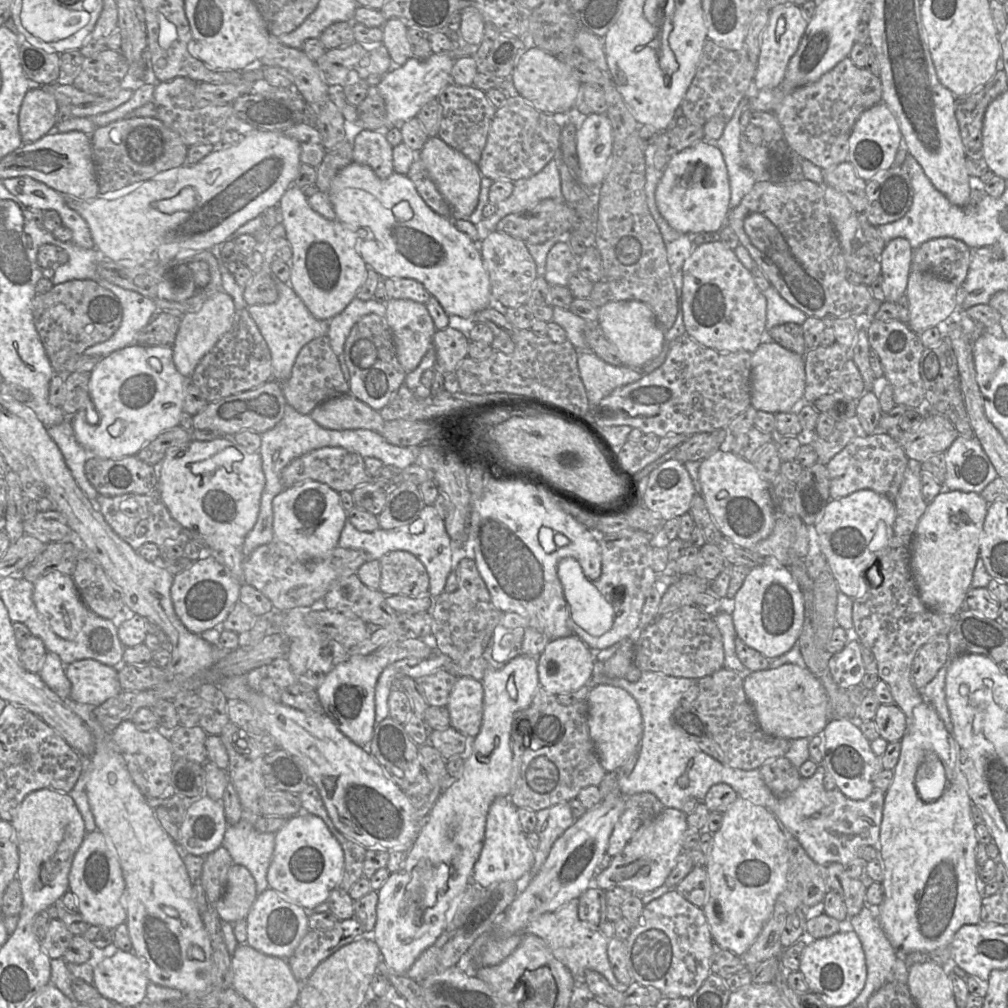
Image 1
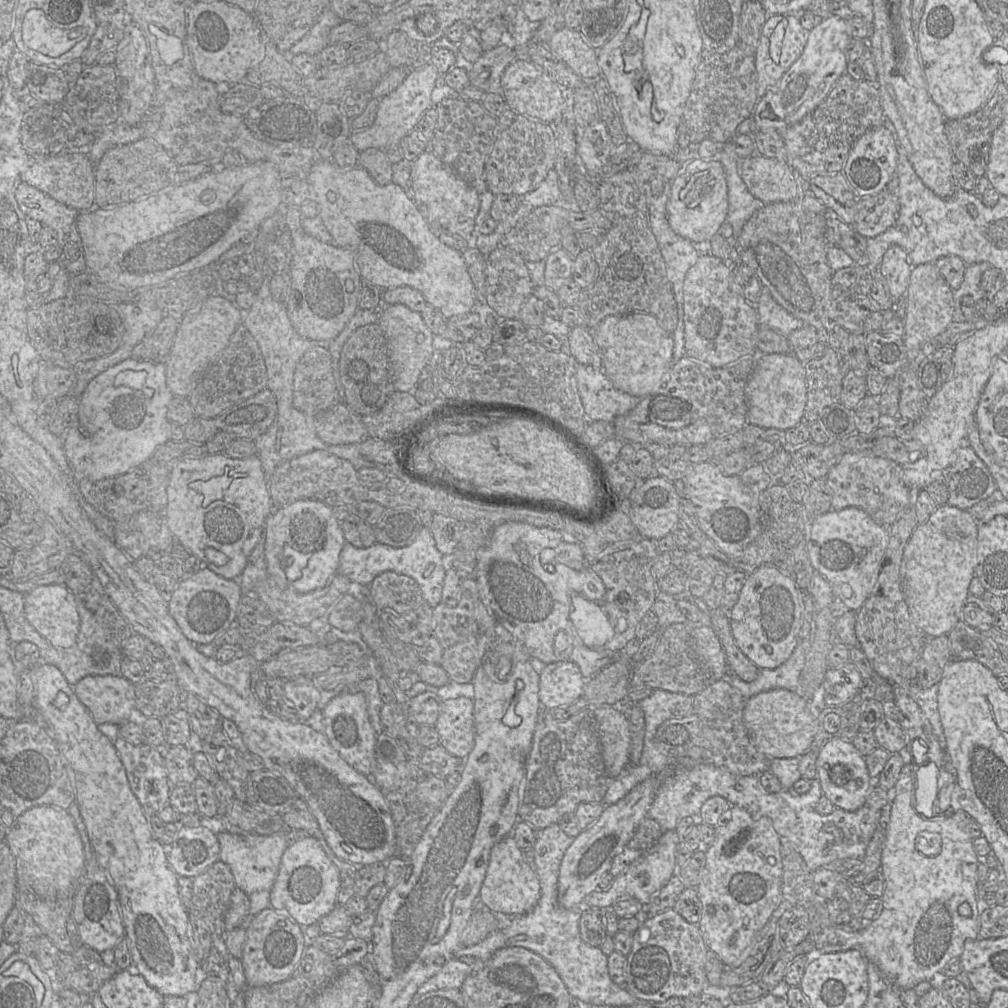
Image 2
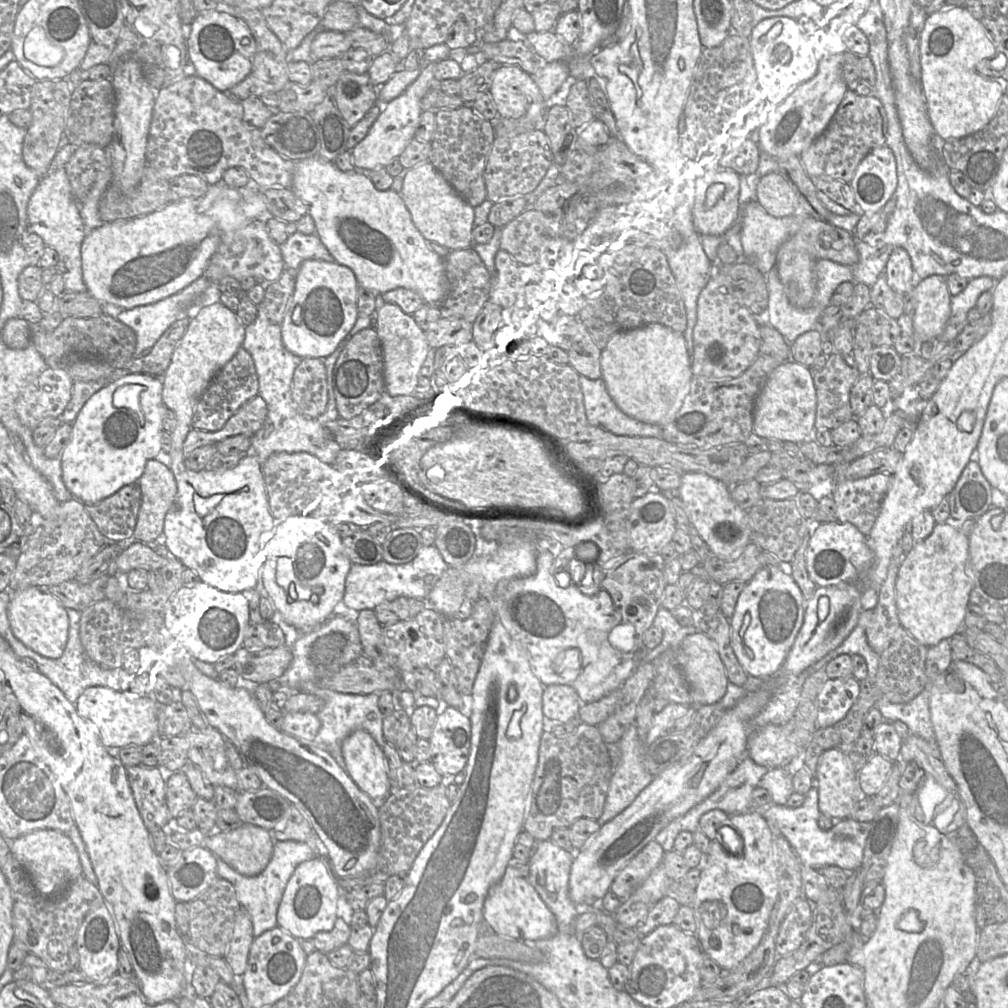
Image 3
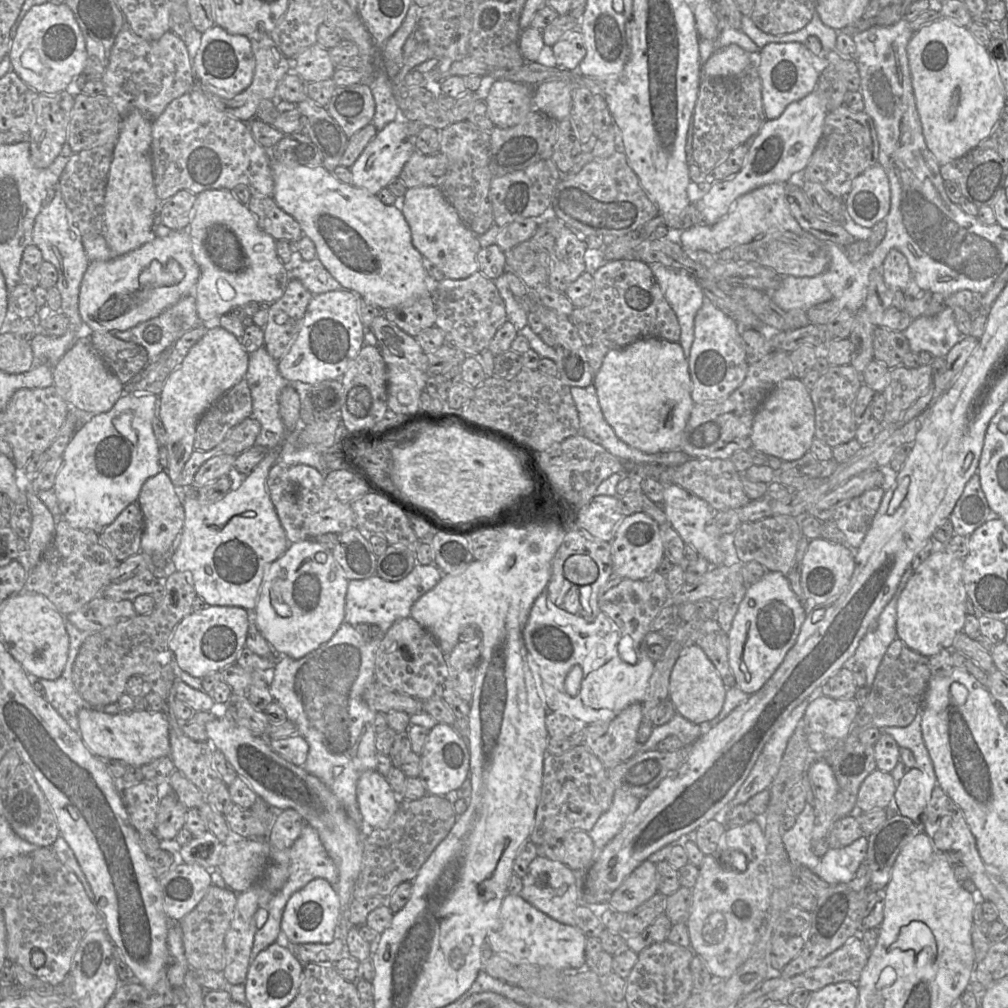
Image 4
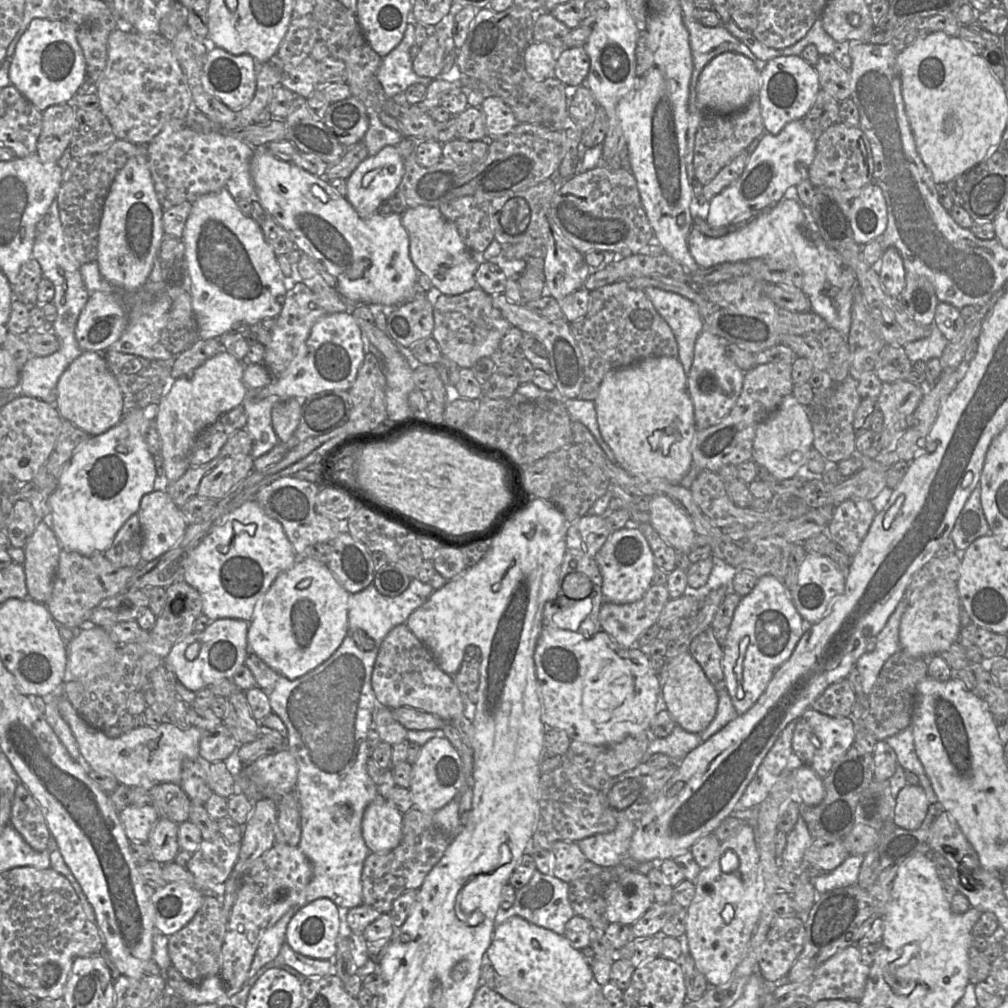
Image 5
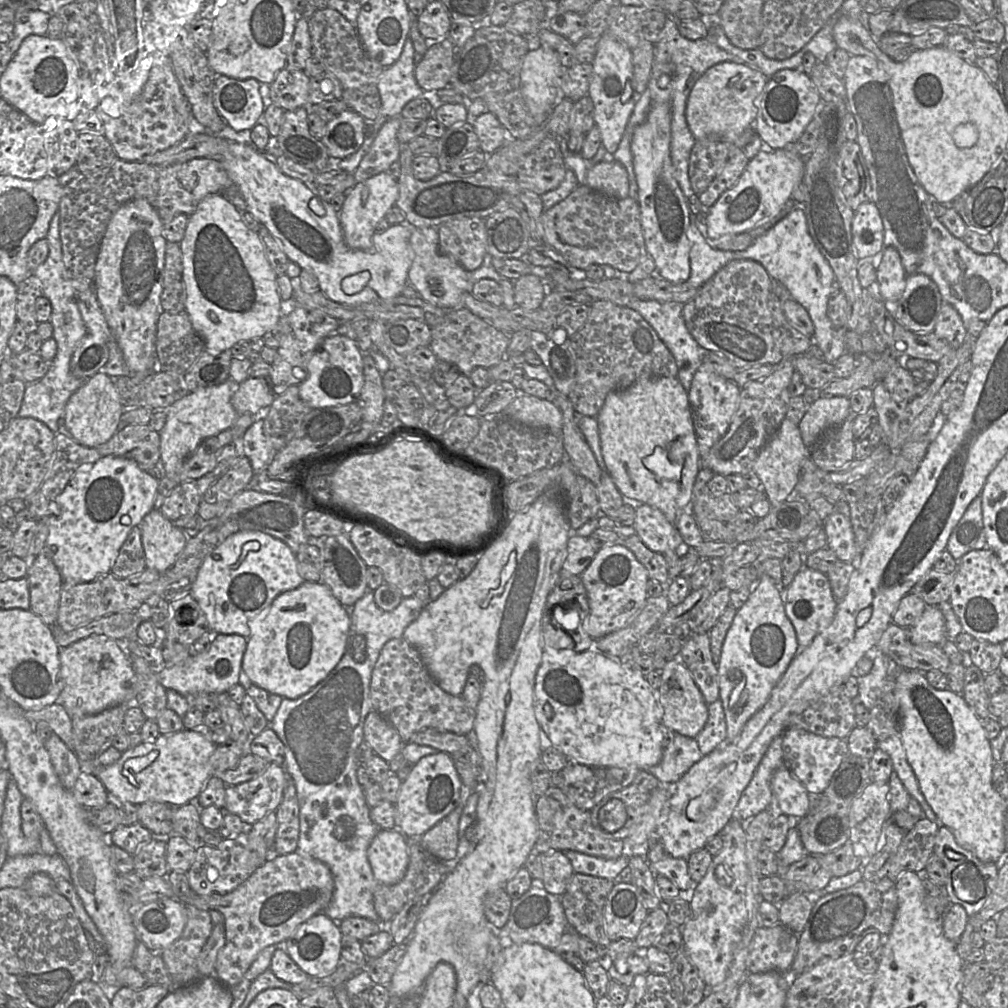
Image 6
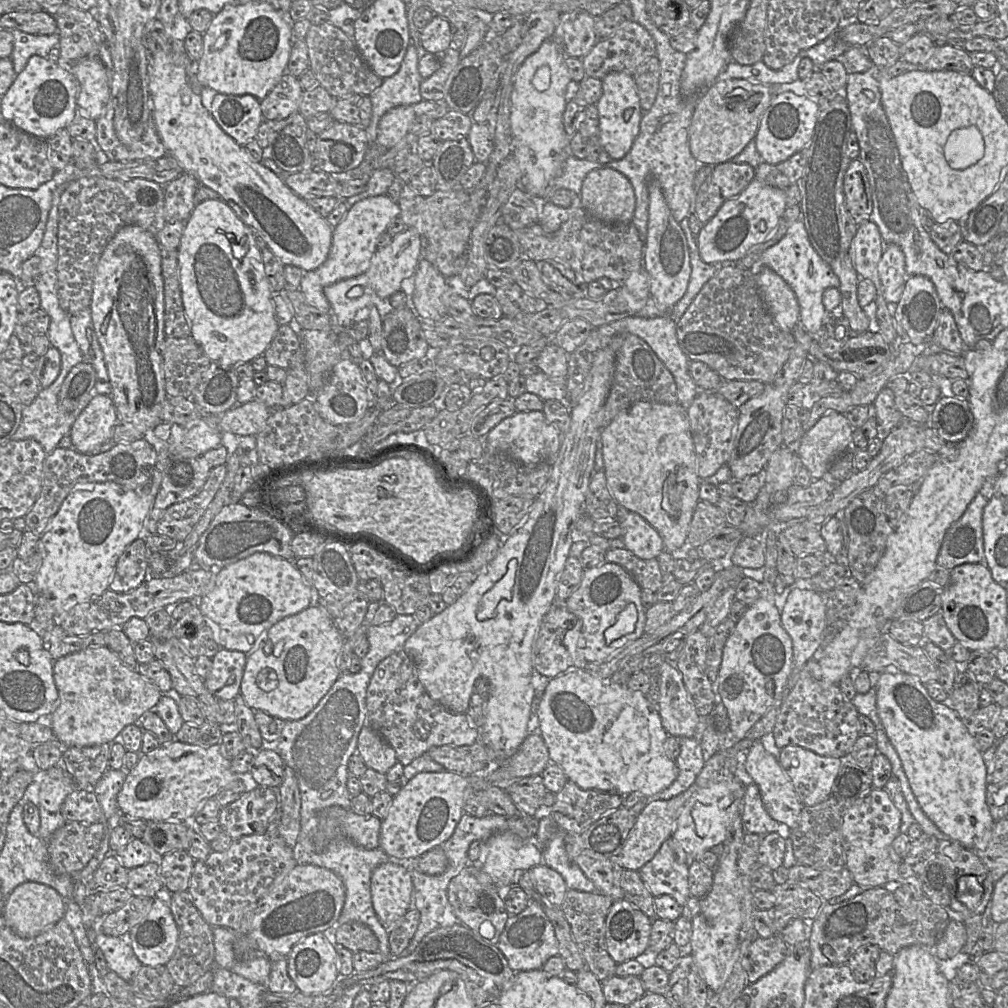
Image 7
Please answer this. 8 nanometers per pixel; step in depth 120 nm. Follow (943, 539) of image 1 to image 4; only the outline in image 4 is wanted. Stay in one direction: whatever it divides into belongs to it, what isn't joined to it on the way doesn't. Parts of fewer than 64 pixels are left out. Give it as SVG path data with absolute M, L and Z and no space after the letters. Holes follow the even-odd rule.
M944 547L936 549L915 570L899 596L896 609L897 637L925 657L949 649L963 630L968 600L963 582L963 561L944 551Z

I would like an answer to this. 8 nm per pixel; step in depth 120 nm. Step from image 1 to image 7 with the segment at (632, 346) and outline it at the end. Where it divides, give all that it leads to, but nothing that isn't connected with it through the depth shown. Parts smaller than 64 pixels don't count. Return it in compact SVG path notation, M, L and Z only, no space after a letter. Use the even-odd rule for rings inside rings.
M639 401L629 408L621 411L606 427L601 430L600 439L602 442L602 455L604 460L604 473L607 479L610 492L619 506L635 512L642 516L652 527L654 527L660 534L664 550L673 553L680 549L688 538L689 526L699 501L699 488L703 483L697 474L697 460L694 449L694 442L691 434L690 423L688 418L688 411L684 409L679 403L676 404L662 404L650 401Z

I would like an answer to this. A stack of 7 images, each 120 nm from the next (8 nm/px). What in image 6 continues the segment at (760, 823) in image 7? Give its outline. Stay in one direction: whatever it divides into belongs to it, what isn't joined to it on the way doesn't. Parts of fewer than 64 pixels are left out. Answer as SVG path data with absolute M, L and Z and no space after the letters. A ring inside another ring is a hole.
M779 735L770 743L739 799L736 815L742 822L748 822L770 806L772 801L771 779L774 772L783 764L782 735Z

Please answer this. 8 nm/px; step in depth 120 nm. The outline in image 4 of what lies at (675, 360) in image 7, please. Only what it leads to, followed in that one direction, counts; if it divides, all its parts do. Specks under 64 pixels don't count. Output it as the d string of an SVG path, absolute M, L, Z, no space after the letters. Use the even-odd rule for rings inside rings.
M653 262L650 267L678 318L681 329L679 342L685 358L689 359L694 341L695 316L704 301L702 288L686 270L675 270L659 262Z

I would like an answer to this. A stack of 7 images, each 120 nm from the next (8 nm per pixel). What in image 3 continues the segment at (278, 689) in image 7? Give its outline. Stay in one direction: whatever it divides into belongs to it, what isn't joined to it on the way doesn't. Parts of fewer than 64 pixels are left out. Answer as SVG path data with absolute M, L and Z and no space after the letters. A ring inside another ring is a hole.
M292 517L278 524L275 535L266 544L261 577L275 611L287 624L298 632L305 633L325 623L335 607L343 601L345 580L351 564L338 533L328 521L311 517Z

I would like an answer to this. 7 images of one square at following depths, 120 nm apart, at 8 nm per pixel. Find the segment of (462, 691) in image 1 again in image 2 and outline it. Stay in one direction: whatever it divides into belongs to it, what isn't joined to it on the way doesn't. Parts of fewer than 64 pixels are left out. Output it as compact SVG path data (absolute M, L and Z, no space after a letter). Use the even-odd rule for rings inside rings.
M458 697L442 701L435 728L439 744L459 759L467 758L474 746L474 699Z

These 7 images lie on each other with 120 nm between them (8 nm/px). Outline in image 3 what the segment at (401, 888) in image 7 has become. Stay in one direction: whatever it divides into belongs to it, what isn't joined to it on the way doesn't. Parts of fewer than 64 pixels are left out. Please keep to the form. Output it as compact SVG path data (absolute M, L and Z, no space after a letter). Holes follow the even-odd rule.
M364 729L353 731L341 746L342 768L377 808L384 802L391 787L380 748Z

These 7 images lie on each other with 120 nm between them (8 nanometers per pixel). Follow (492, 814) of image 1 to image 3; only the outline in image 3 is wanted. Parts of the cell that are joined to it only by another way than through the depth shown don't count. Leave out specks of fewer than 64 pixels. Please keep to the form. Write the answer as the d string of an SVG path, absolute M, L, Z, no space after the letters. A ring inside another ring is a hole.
M512 864L507 866L500 880L490 888L483 905L483 917L498 934L515 939L538 941L557 931L553 913L528 879Z

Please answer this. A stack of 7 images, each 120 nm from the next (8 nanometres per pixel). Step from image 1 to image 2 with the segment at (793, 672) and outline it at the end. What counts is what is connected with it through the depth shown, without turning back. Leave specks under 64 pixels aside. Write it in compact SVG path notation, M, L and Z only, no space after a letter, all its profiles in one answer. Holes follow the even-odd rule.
M781 688L748 698L743 720L753 745L771 759L800 758L810 749L817 728L817 716L812 714L809 701L796 692Z

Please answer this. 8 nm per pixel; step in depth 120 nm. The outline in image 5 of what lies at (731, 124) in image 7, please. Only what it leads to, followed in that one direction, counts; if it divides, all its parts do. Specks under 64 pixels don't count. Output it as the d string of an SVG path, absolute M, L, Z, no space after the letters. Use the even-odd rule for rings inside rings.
M724 52L713 58L702 70L696 85L698 108L703 112L730 114L745 107L757 96L761 85L760 69L746 56Z

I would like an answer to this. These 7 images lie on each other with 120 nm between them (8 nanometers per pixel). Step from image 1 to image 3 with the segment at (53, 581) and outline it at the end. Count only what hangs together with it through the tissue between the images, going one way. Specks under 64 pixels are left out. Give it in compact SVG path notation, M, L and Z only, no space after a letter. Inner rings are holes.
M38 587L12 591L8 605L8 619L13 635L27 648L49 659L59 659L63 655L69 640L70 621L68 609L54 595L42 592Z

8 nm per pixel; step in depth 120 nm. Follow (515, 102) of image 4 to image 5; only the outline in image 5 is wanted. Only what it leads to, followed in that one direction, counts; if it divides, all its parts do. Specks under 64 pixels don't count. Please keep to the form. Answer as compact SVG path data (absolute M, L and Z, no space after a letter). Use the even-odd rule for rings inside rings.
M498 96L485 97L480 108L485 117L486 139L488 141L504 136L521 125L511 108Z

